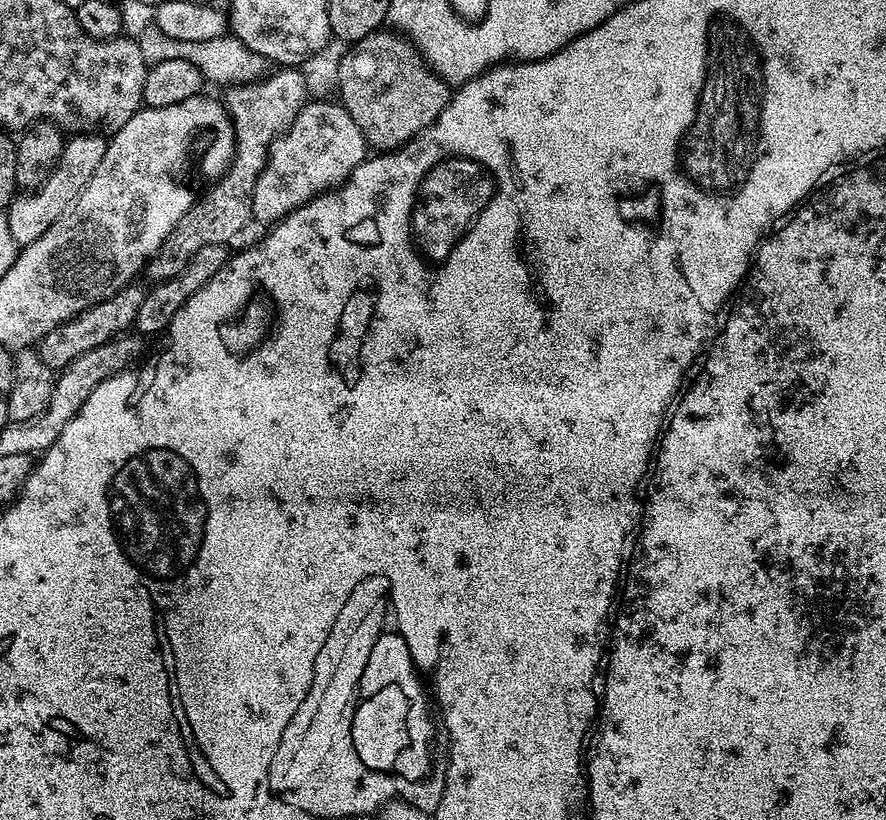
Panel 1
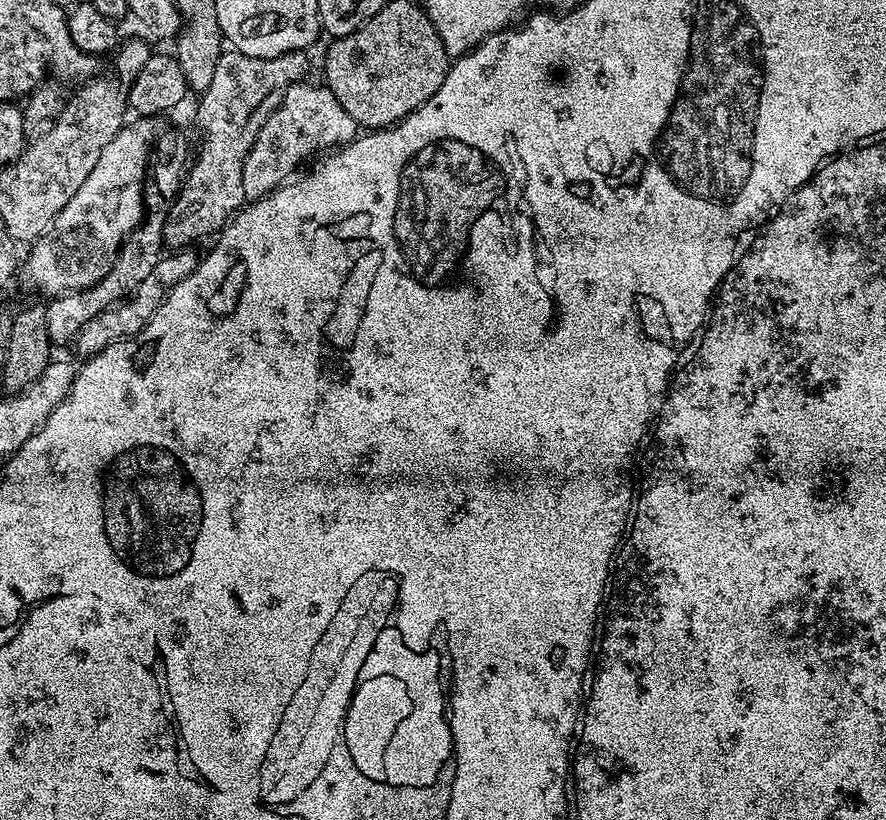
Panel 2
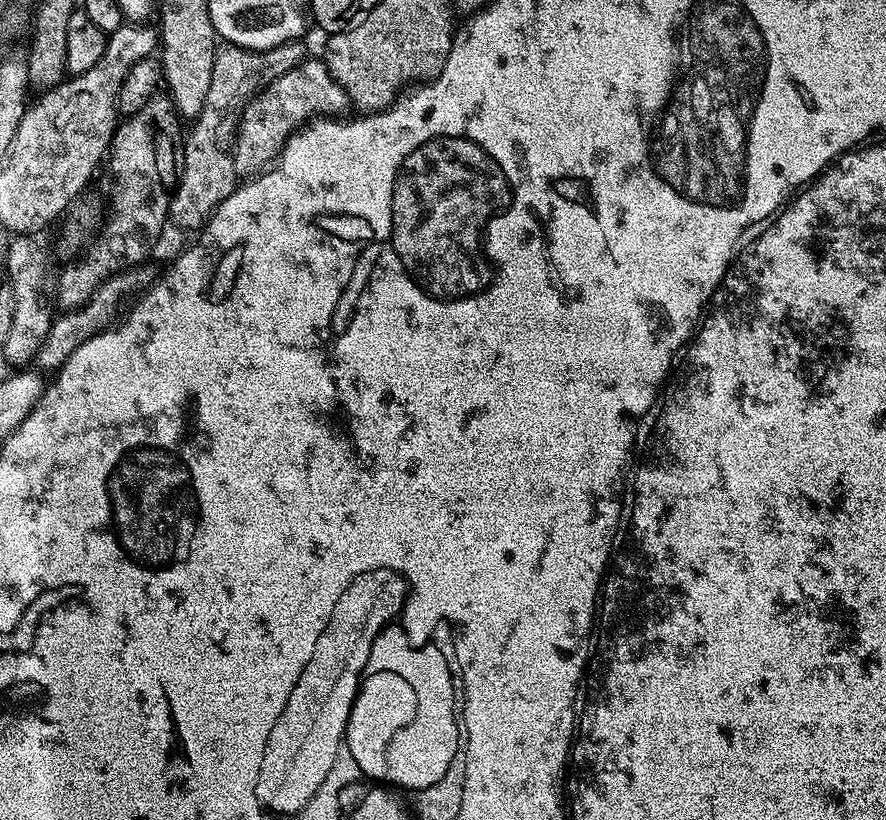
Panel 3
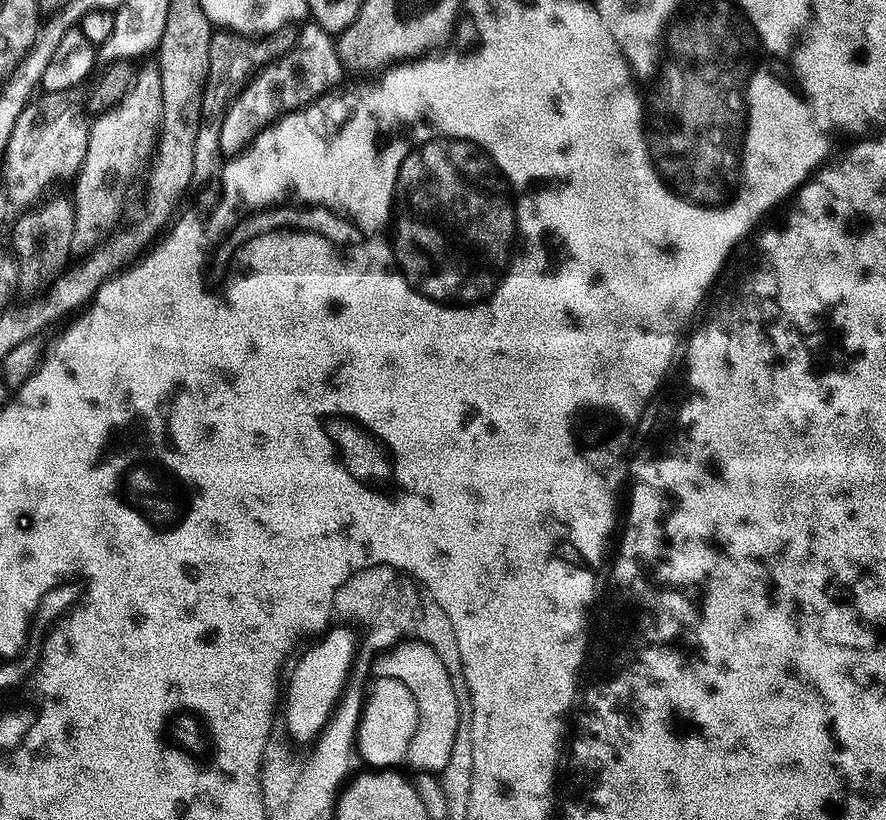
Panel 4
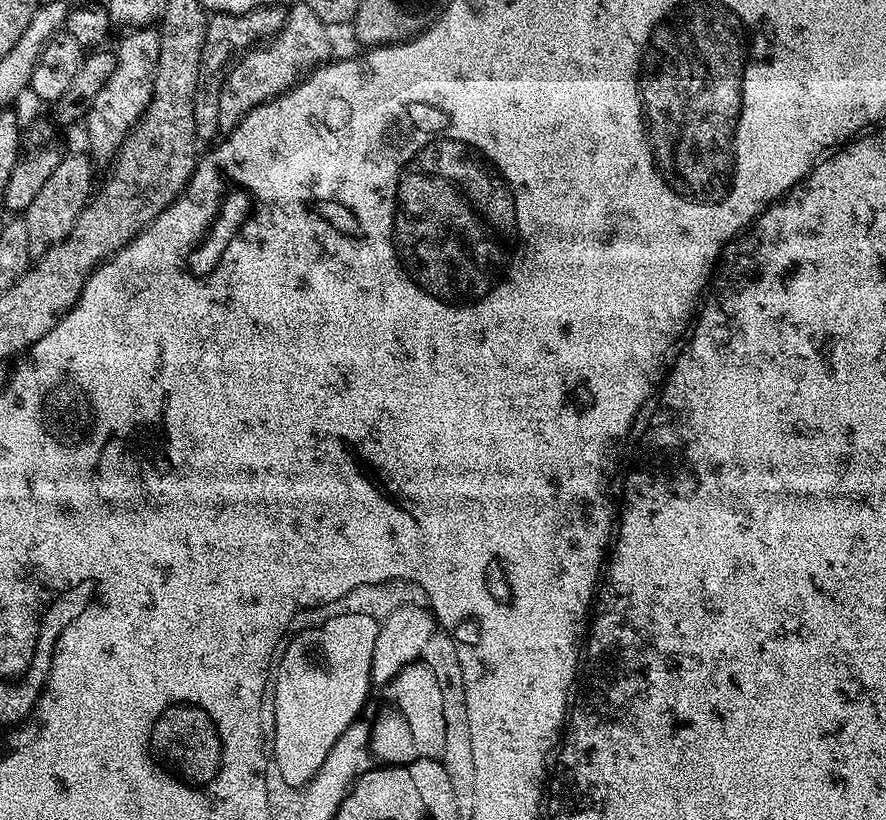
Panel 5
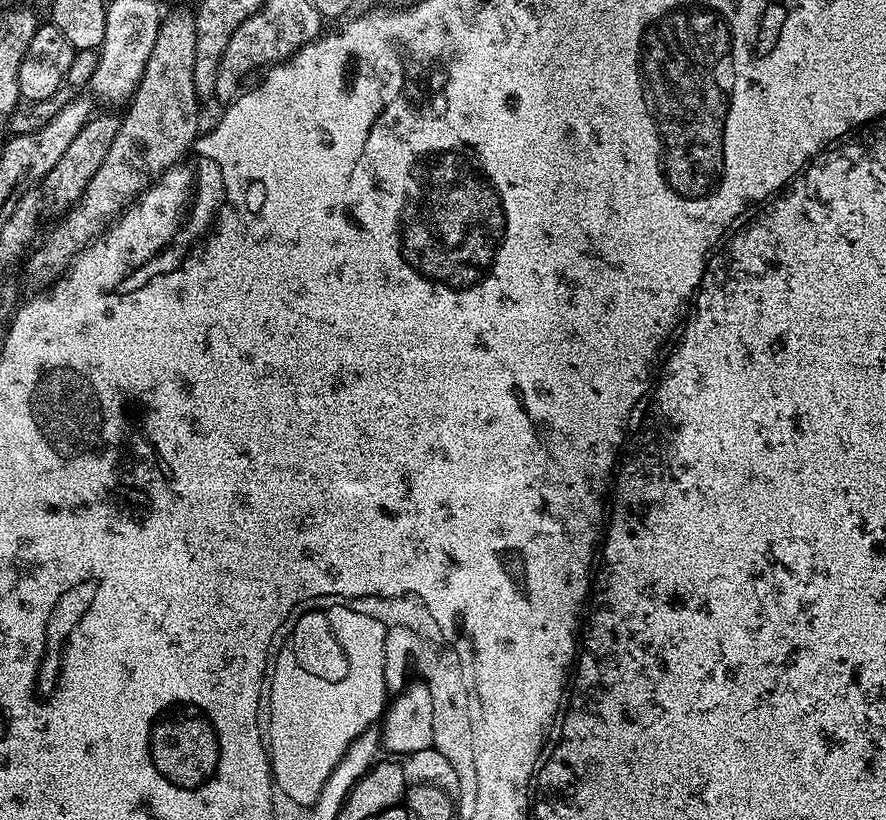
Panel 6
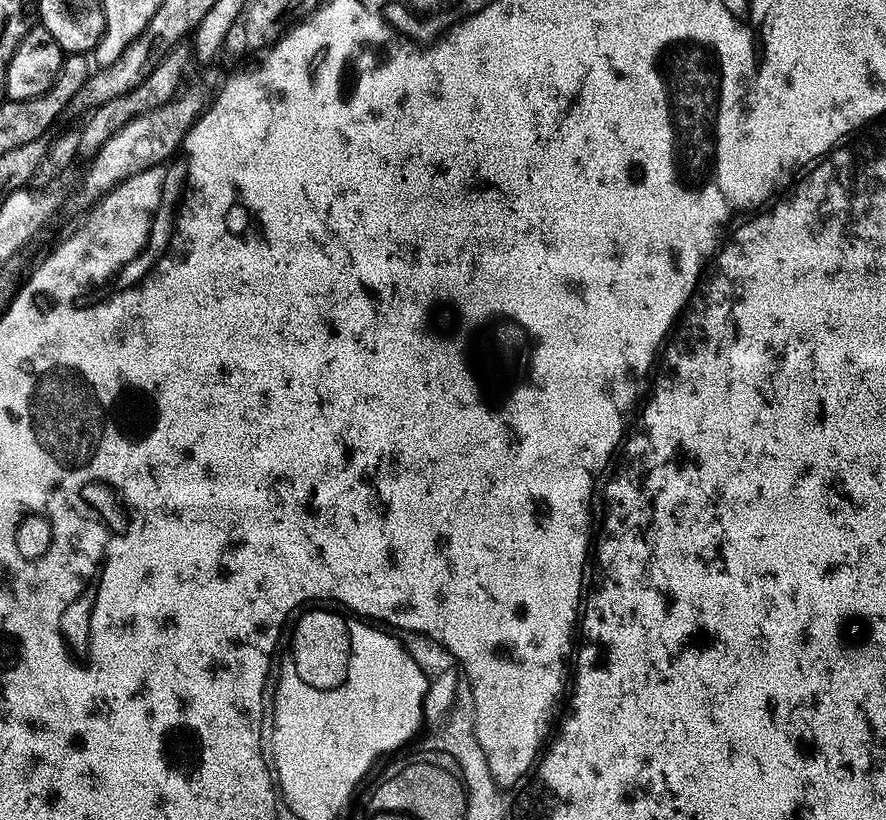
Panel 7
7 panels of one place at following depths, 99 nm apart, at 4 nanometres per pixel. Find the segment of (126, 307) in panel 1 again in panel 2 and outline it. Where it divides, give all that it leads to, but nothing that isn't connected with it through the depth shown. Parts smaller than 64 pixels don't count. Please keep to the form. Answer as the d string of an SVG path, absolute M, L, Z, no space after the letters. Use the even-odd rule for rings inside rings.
M153 199L147 201L147 212L138 231L120 245L120 253L116 255L116 261L112 263L112 268L106 274L106 278L102 278L97 284L81 292L70 292L66 296L58 296L47 301L44 308L46 334L53 346L71 345L86 322L90 322L92 318L96 318L113 305L127 300L135 289L142 285L142 281L147 278L154 265L159 262L162 247L165 245L164 217L166 208L159 199Z

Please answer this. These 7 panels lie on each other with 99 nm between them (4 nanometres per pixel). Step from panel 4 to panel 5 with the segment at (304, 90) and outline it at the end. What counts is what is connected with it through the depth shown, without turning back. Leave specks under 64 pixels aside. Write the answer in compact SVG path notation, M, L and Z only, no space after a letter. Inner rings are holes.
M307 2L291 5L288 8L288 17L280 27L279 32L267 42L249 48L229 67L222 82L222 90L218 94L219 131L224 134L233 132L247 112L254 110L259 104L265 104L267 100L276 99L283 92L288 92L291 88L295 88L309 72L325 63L333 55L333 53L331 54L332 40L328 37L328 32L330 32L329 25L324 24L322 18L318 18L318 14L314 14L314 10L310 10Z

